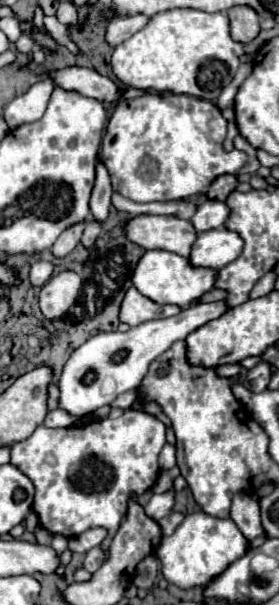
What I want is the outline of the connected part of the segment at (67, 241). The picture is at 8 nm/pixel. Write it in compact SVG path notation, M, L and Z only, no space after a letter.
M85 222L67 228L67 230L57 238L57 242L53 244L51 254L53 254L55 258L65 258L65 256L67 256L67 254L69 254L69 252L79 244L79 242L81 242L83 228L85 228Z

